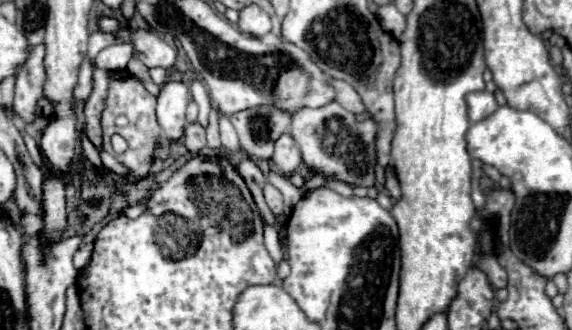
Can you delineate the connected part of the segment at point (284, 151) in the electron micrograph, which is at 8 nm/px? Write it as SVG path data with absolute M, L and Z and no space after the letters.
M288 133L280 135L280 139L276 139L276 151L274 151L270 163L274 163L274 167L280 173L296 171L296 167L300 163L300 149L296 147L296 141Z

